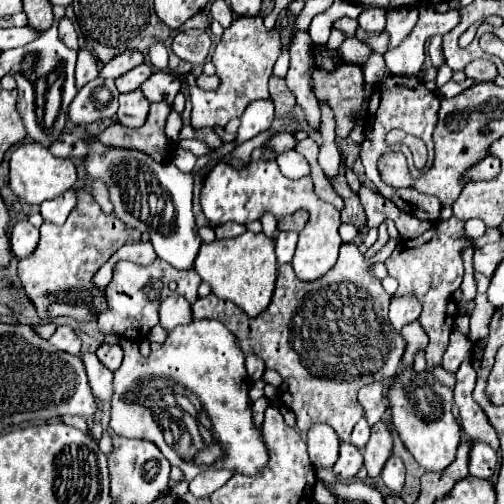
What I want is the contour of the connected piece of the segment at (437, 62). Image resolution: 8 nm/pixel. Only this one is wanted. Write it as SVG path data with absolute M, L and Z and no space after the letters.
M436 35L436 37L430 39L430 45L428 45L428 53L430 53L430 59L432 59L432 65L434 65L434 67L440 67L440 65L444 63L440 43L442 43L442 37Z

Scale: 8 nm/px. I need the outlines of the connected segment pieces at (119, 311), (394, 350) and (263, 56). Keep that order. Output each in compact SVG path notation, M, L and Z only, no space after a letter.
M156 259L152 265L136 265L130 261L118 261L114 265L112 281L106 287L106 303L108 309L98 315L98 327L102 333L116 333L120 337L132 339L132 341L144 341L150 333L150 329L158 323L158 307L160 303L172 295L168 289L168 283L176 281L176 293L182 295L188 303L194 303L198 299L198 285L200 277L190 271L178 271L172 265L168 265L162 259Z
M344 243L340 247L340 257L336 265L316 281L304 283L296 279L290 263L280 265L272 303L258 317L248 317L232 301L218 299L214 293L210 293L210 297L202 297L192 305L192 319L222 321L226 329L236 337L244 353L260 355L268 369L280 373L282 385L278 387L278 395L282 403L294 411L296 427L300 431L308 431L312 423L328 423L338 433L340 441L348 441L354 425L362 419L362 407L356 401L360 387L372 381L392 379L400 365L400 357L404 355L404 337L388 325L390 295L382 289L380 279L376 279L370 271L374 263L382 263L386 261L386 257L388 257L386 247L372 257L366 257L364 253L358 251L356 245Z
M238 17L232 27L228 27L222 35L222 41L216 45L214 51L214 67L222 85L216 91L204 91L196 85L194 75L186 75L186 83L190 89L192 101L192 127L224 127L230 119L240 117L248 103L258 99L270 99L268 93L268 77L280 53L280 35L274 29L268 33L264 29L262 17Z

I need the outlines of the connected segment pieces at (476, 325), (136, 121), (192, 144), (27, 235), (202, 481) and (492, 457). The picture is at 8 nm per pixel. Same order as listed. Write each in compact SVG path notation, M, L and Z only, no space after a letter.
M478 295L474 309L470 311L470 337L472 341L478 341L488 335L488 323L494 315L494 307L488 303L486 295Z
M140 89L132 93L120 95L120 109L118 109L118 121L126 127L140 127L144 125L148 117L148 107L150 103L142 95Z
M188 139L188 141L182 141L182 143L178 143L182 149L188 149L188 151L192 151L196 157L202 157L202 155L208 155L208 153L212 153L212 149L206 145L206 141L202 141L202 139Z
M18 221L12 229L12 235L10 235L10 247L12 247L12 253L22 259L26 255L30 255L36 245L38 245L38 239L40 239L40 233L34 225L30 225L28 221Z
M208 469L190 481L190 493L194 497L210 497L210 493L222 487L232 475L230 469Z
M472 441L470 449L470 475L480 479L490 479L496 467L496 451L490 445L484 445L482 441Z

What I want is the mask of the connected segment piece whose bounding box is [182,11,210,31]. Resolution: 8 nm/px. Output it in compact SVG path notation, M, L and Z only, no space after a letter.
M200 11L198 15L194 15L194 17L182 27L182 31L184 31L184 29L192 29L192 27L194 27L194 29L208 29L208 27L210 27L208 13L206 13L206 11Z

